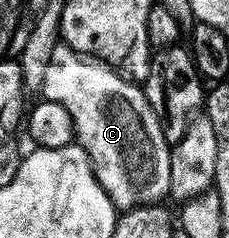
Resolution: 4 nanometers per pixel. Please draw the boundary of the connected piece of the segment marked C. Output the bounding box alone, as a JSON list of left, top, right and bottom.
[39,42,171,210]

